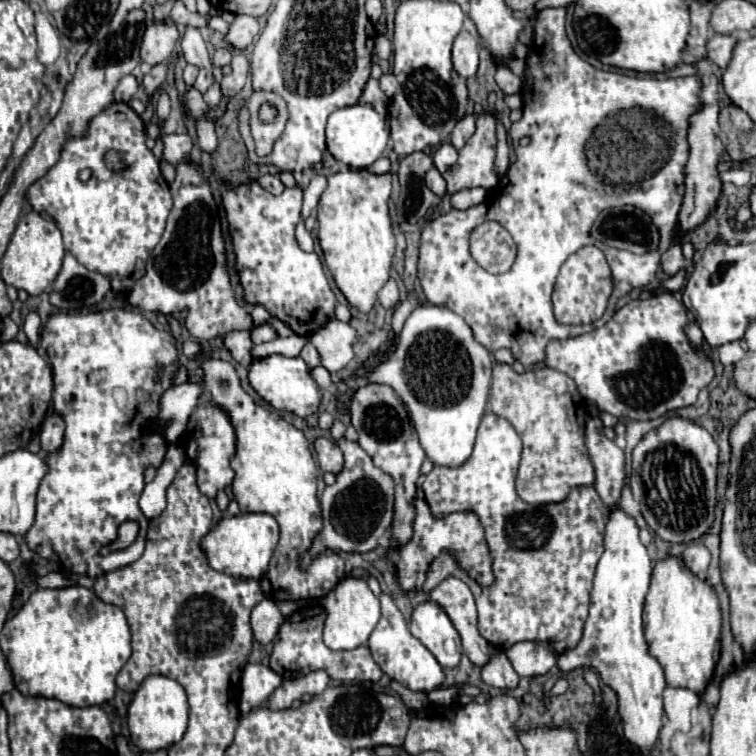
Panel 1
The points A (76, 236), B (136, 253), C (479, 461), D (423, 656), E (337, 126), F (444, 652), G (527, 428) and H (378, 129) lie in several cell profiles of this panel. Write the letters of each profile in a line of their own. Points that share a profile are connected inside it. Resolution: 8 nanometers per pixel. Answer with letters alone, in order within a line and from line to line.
A B
C
D
E H
F
G

